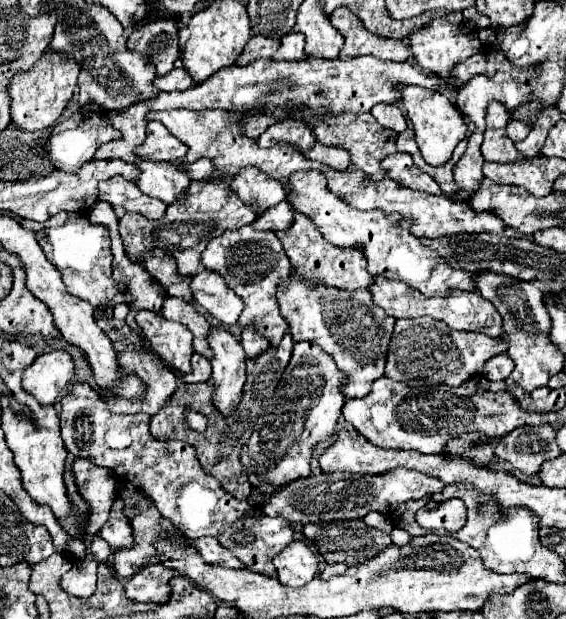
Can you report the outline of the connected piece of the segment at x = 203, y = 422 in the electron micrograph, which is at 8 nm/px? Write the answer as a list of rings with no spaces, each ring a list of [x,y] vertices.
[[[187,412],[187,422],[193,430],[197,432],[205,432],[205,426],[207,426],[207,418],[199,412]]]

